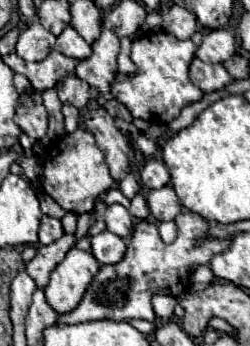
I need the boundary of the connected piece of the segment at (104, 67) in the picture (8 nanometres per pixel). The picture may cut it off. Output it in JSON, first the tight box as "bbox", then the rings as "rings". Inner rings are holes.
{"bbox":[75,29,121,101],"rings":[[[103,29],[99,39],[91,47],[93,53],[87,59],[79,61],[79,65],[75,67],[75,75],[85,81],[95,93],[111,101],[115,99],[111,93],[111,83],[117,75],[117,57],[121,51],[119,37],[113,31]]]}

